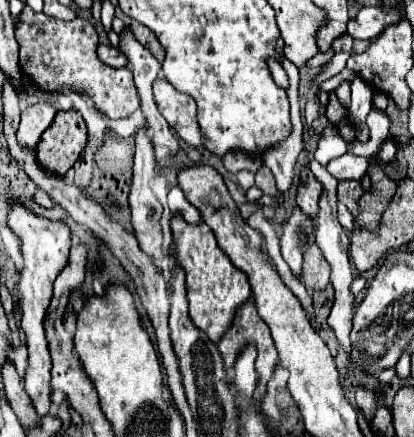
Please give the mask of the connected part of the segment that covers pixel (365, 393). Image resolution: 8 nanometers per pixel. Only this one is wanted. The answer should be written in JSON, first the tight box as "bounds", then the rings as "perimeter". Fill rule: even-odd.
{"bounds":[356,388,376,416],"perimeter":[[[360,388],[360,390],[356,392],[356,402],[358,402],[358,406],[360,406],[360,408],[362,408],[362,410],[364,410],[368,416],[372,416],[372,414],[374,414],[374,410],[376,410],[374,392]]]}

